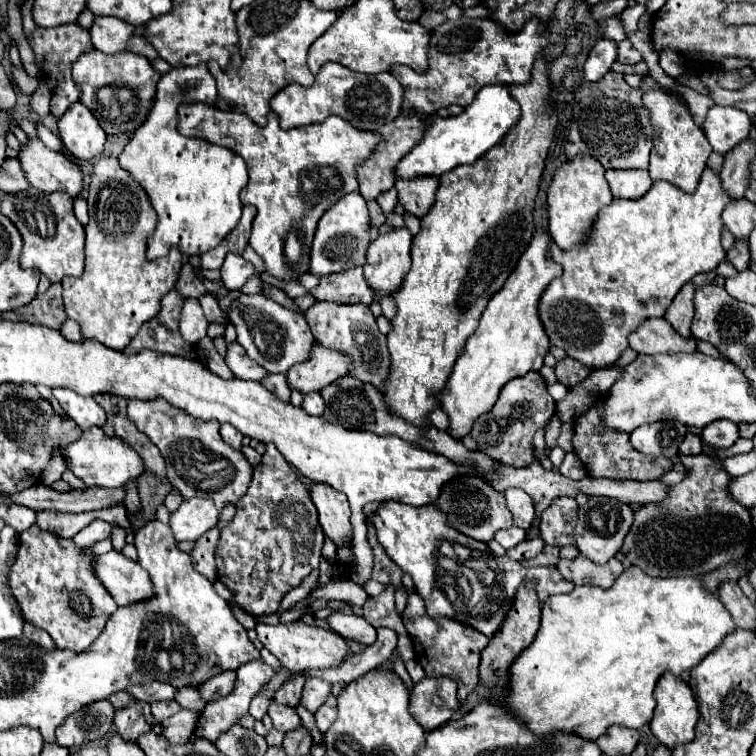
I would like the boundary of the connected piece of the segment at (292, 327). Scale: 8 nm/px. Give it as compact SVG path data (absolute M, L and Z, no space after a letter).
M241 294L231 302L229 322L237 330L237 342L245 348L247 356L259 362L271 374L287 372L293 364L307 360L311 342L315 340L303 314L293 312L263 294Z

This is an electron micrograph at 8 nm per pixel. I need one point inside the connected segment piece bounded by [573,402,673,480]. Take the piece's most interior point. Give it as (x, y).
(608, 453)

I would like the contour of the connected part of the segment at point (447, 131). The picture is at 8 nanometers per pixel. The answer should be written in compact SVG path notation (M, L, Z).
M491 84L483 86L477 92L475 100L459 114L449 118L431 118L431 126L423 136L423 142L415 146L401 162L395 166L395 176L441 176L461 164L473 164L479 160L489 148L503 142L509 130L519 122L519 104L511 96L507 84Z

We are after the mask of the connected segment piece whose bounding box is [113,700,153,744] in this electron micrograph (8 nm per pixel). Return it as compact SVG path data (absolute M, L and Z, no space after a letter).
M131 700L127 704L127 708L121 708L121 710L115 710L115 728L117 728L117 734L123 738L123 740L129 740L129 742L135 742L149 734L153 730L153 726L145 720L143 716L143 708L137 700Z

